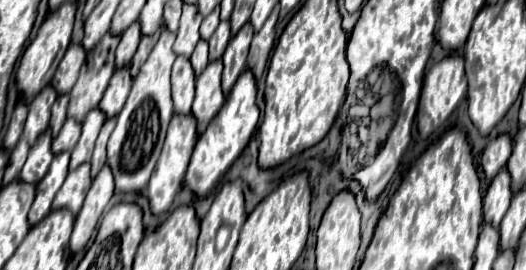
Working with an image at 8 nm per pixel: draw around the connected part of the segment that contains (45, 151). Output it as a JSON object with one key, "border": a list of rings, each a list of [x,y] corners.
{"border":[[[45,130],[39,136],[39,140],[35,140],[35,144],[29,148],[27,162],[25,162],[23,170],[21,170],[21,180],[23,182],[37,184],[45,176],[51,160],[53,160],[53,152],[51,152],[51,132]]]}

